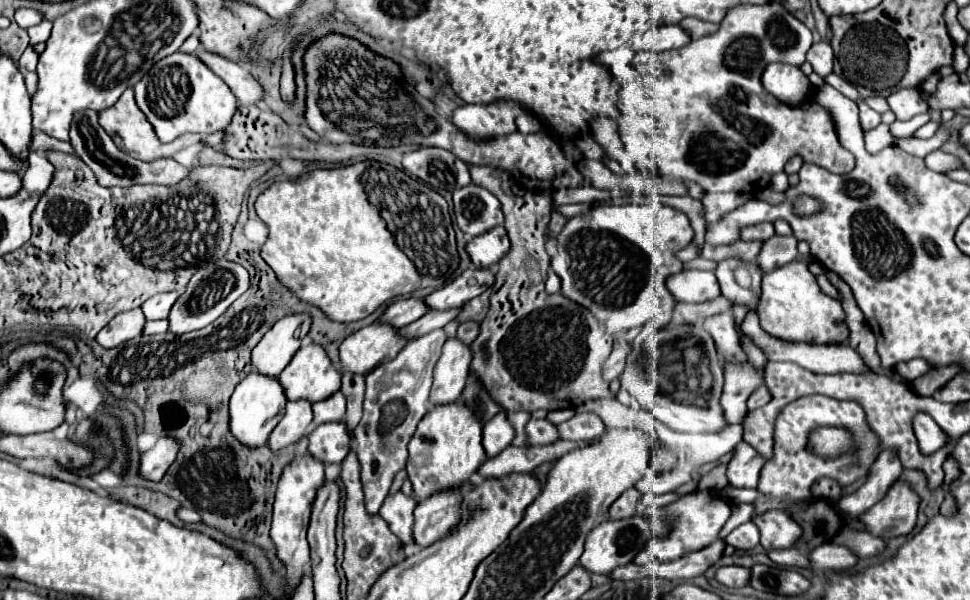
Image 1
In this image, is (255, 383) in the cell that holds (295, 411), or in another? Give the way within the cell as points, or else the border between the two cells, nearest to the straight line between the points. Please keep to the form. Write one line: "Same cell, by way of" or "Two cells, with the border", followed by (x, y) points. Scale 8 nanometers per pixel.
Two cells, with the border (267, 445), (272, 430), (276, 428), (276, 426), (280, 423), (280, 420), (284, 417), (287, 401)

